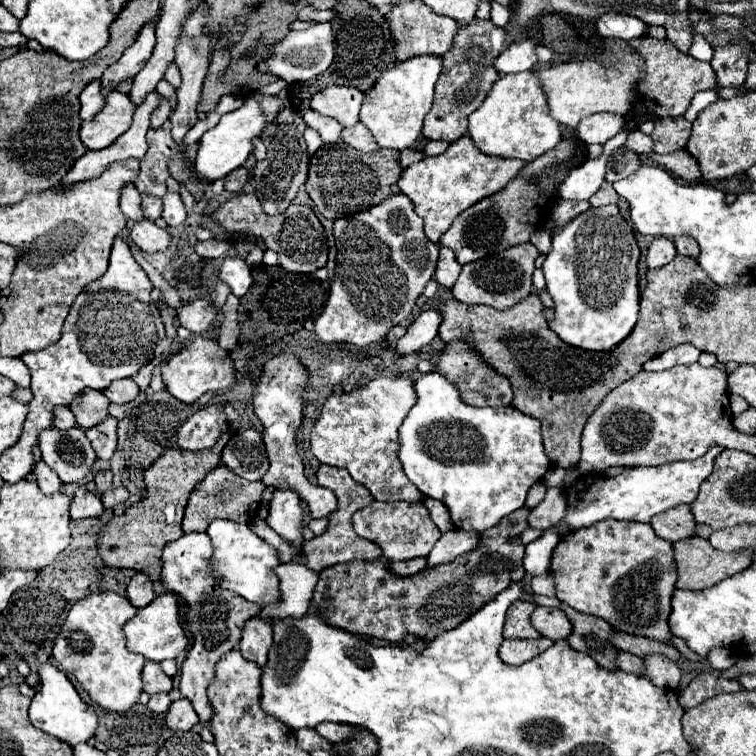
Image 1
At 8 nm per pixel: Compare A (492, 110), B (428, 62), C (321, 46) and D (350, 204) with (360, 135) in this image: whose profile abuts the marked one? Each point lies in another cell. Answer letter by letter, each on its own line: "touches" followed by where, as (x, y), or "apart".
A: apart
B: touches (370, 133)
C: apart
D: touches (359, 149)

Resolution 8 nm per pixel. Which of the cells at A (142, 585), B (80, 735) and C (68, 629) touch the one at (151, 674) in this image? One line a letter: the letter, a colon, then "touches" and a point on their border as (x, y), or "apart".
A: apart
B: apart
C: touches (141, 675)

